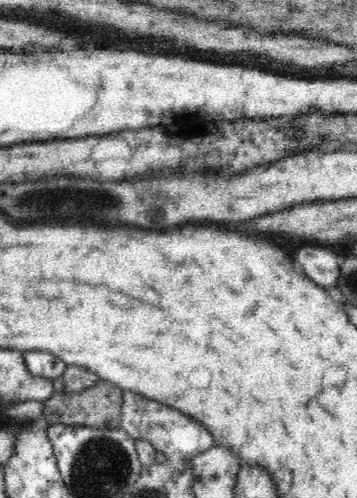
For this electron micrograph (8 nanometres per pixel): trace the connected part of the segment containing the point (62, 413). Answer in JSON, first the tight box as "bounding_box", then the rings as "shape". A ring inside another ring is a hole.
{"bounding_box":[42,379,123,429],"shape":[[[100,379],[90,388],[80,392],[54,393],[44,401],[42,410],[43,418],[49,425],[56,423],[70,425],[84,425],[97,429],[120,429],[121,428],[121,404],[123,390],[112,382]]]}

